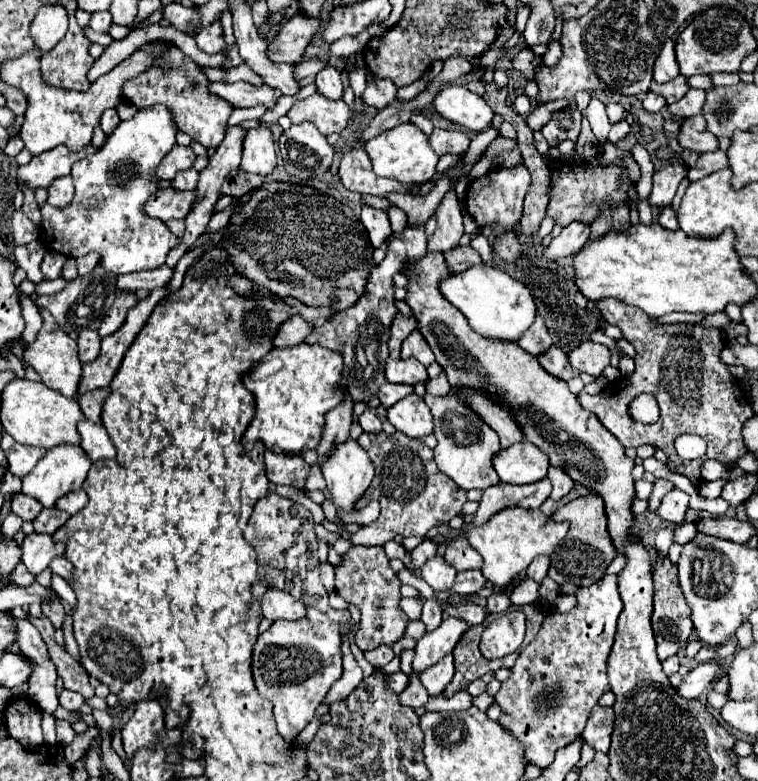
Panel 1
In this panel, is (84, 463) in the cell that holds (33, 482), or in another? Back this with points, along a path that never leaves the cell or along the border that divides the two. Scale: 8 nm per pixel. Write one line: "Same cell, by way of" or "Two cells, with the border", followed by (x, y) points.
Same cell, by way of (39, 484)

